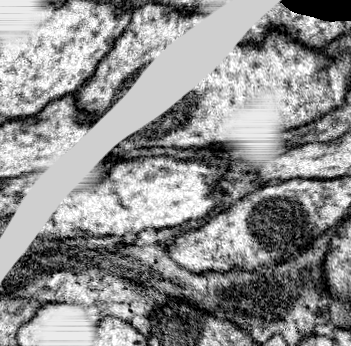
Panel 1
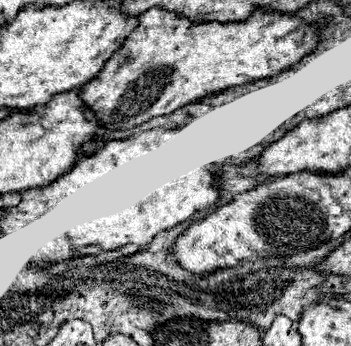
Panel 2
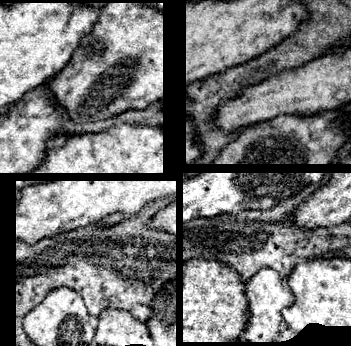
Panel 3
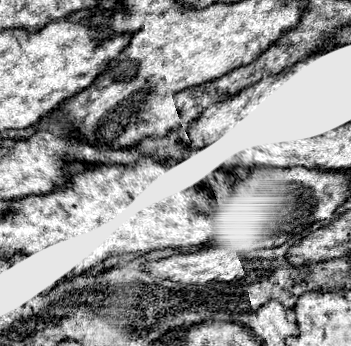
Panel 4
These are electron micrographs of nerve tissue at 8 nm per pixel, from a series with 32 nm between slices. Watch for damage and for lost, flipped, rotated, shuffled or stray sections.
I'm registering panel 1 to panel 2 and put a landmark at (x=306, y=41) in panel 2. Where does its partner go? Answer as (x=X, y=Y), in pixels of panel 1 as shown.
(x=330, y=90)

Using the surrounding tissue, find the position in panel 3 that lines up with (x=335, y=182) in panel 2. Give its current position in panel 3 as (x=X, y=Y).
(x=314, y=121)

